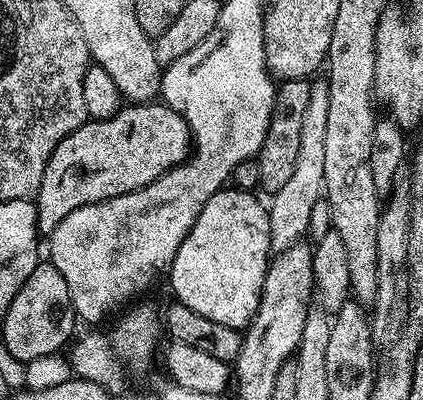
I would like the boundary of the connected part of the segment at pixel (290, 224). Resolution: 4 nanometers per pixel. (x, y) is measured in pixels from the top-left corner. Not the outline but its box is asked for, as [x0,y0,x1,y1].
[269,80,329,247]

